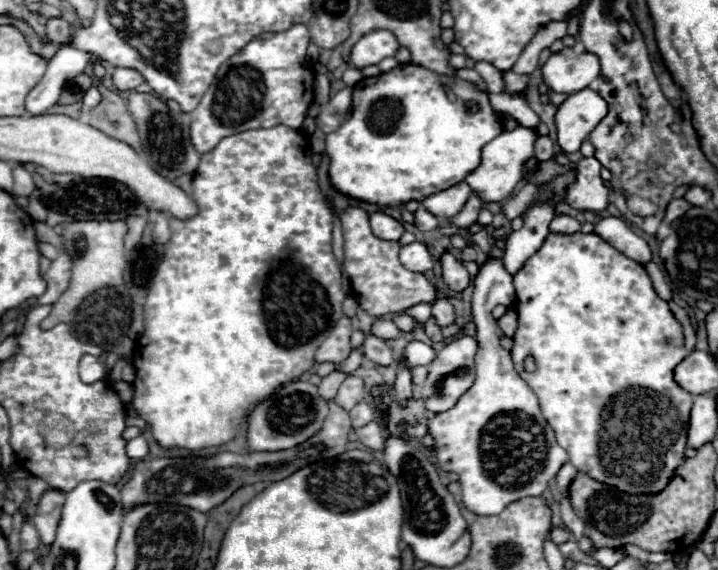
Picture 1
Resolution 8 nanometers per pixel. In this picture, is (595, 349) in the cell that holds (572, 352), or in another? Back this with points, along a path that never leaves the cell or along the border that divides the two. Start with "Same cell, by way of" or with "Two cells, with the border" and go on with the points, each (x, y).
Same cell, by way of (583, 351)

